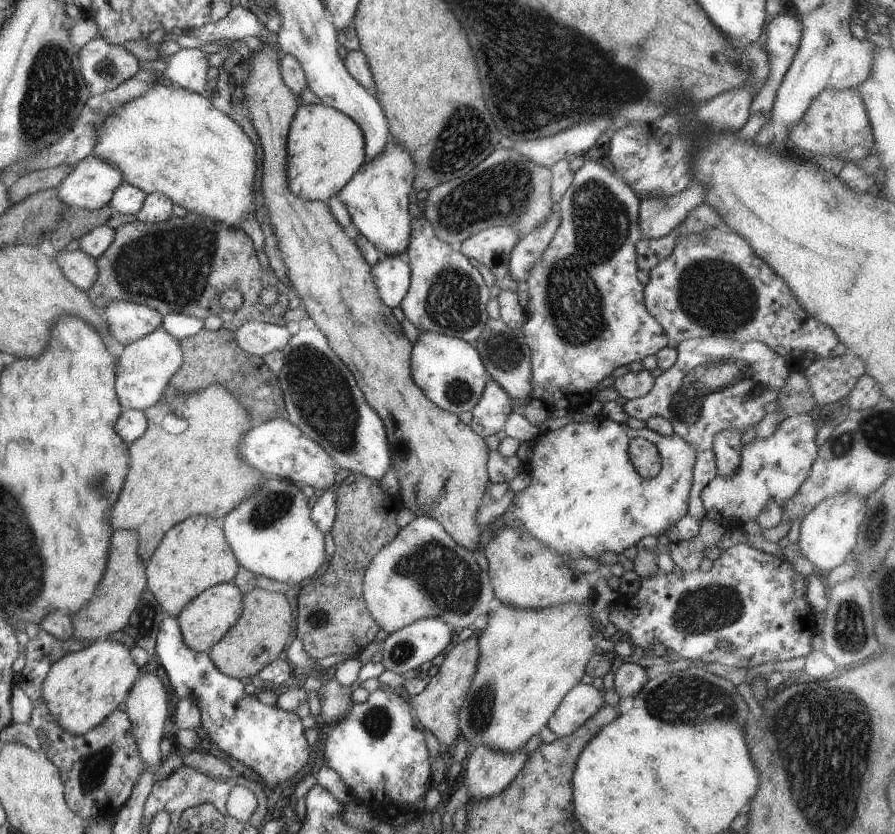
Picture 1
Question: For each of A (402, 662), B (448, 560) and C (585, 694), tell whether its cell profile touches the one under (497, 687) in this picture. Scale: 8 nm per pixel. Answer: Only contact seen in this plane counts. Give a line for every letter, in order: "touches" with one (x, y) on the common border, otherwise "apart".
A: apart
B: touches (490, 605)
C: touches (560, 701)

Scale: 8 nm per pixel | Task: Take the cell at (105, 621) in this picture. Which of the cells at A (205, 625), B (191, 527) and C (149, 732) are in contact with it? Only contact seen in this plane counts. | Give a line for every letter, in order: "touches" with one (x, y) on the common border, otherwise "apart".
A: apart
B: touches (144, 575)
C: apart

